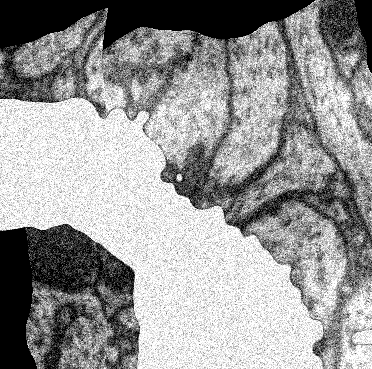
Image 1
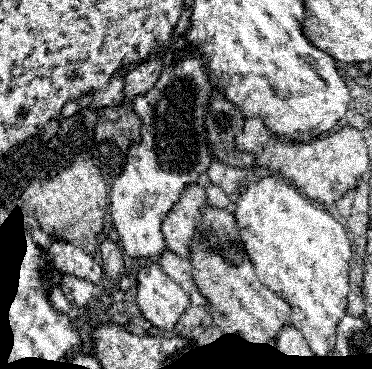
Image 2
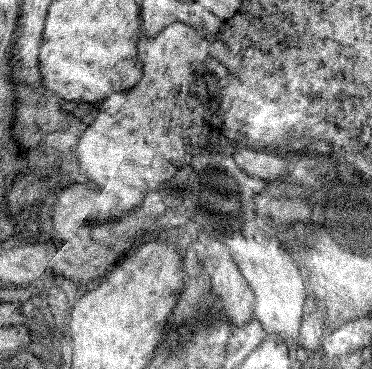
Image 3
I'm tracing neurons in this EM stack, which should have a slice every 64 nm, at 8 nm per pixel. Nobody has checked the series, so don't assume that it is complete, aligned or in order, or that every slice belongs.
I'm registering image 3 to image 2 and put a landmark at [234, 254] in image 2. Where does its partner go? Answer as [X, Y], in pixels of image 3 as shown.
[177, 332]

